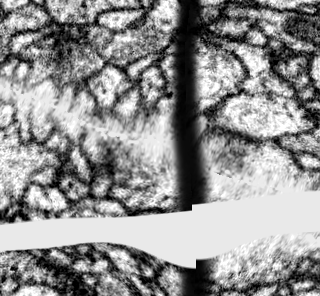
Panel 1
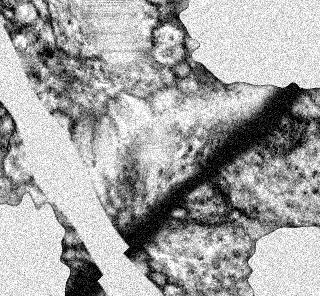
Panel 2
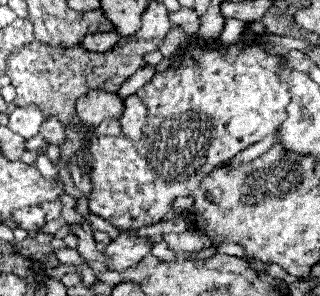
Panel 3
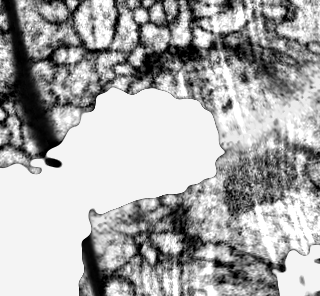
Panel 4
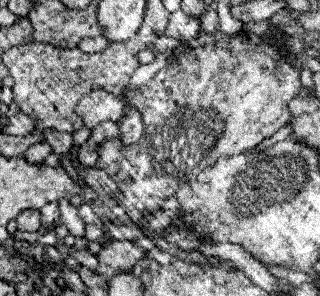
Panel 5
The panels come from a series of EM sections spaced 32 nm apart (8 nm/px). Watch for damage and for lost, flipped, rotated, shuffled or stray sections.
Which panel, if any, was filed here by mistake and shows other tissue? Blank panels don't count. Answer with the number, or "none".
none

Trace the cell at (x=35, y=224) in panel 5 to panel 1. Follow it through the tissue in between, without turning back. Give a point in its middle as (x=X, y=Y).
(x=48, y=201)

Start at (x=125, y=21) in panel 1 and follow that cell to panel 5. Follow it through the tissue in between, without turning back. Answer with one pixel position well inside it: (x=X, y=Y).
(x=93, y=45)

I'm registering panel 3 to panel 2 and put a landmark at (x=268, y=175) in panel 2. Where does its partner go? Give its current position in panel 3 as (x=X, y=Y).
(x=259, y=215)

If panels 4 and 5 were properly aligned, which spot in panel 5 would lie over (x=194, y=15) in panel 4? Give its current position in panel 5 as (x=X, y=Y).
(x=224, y=2)

